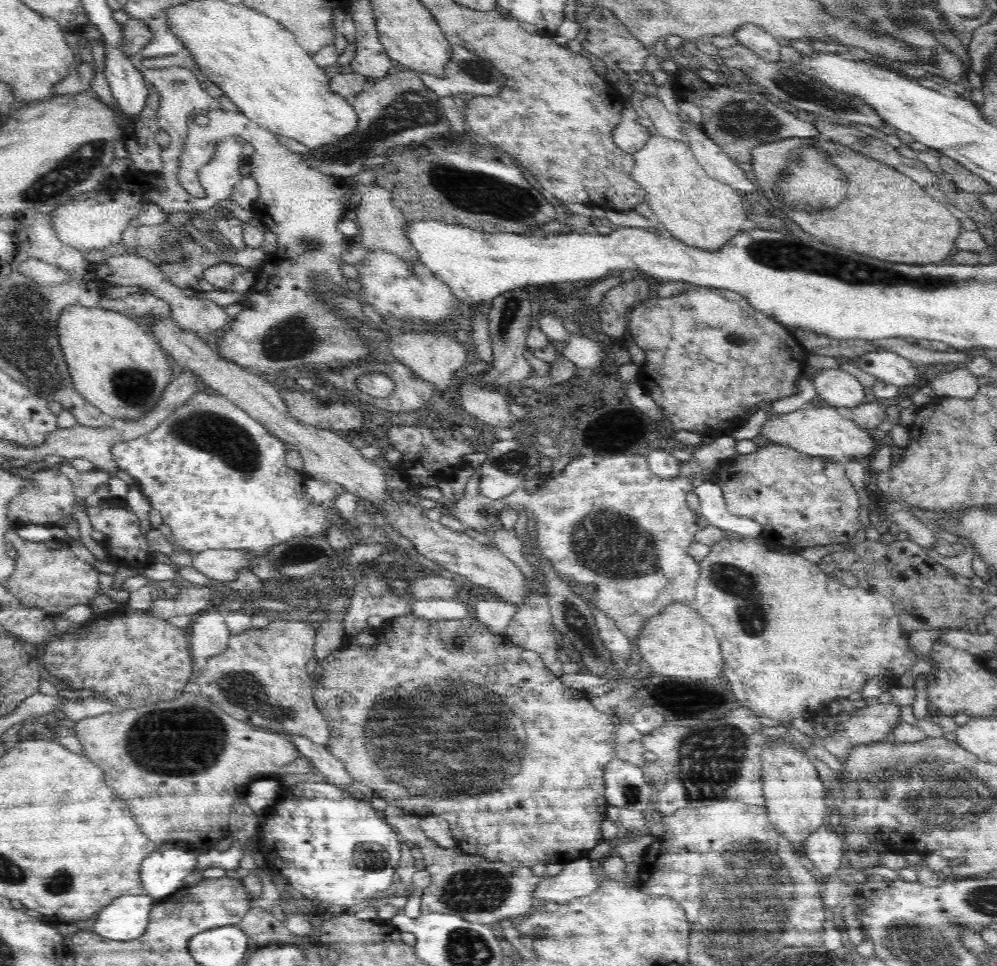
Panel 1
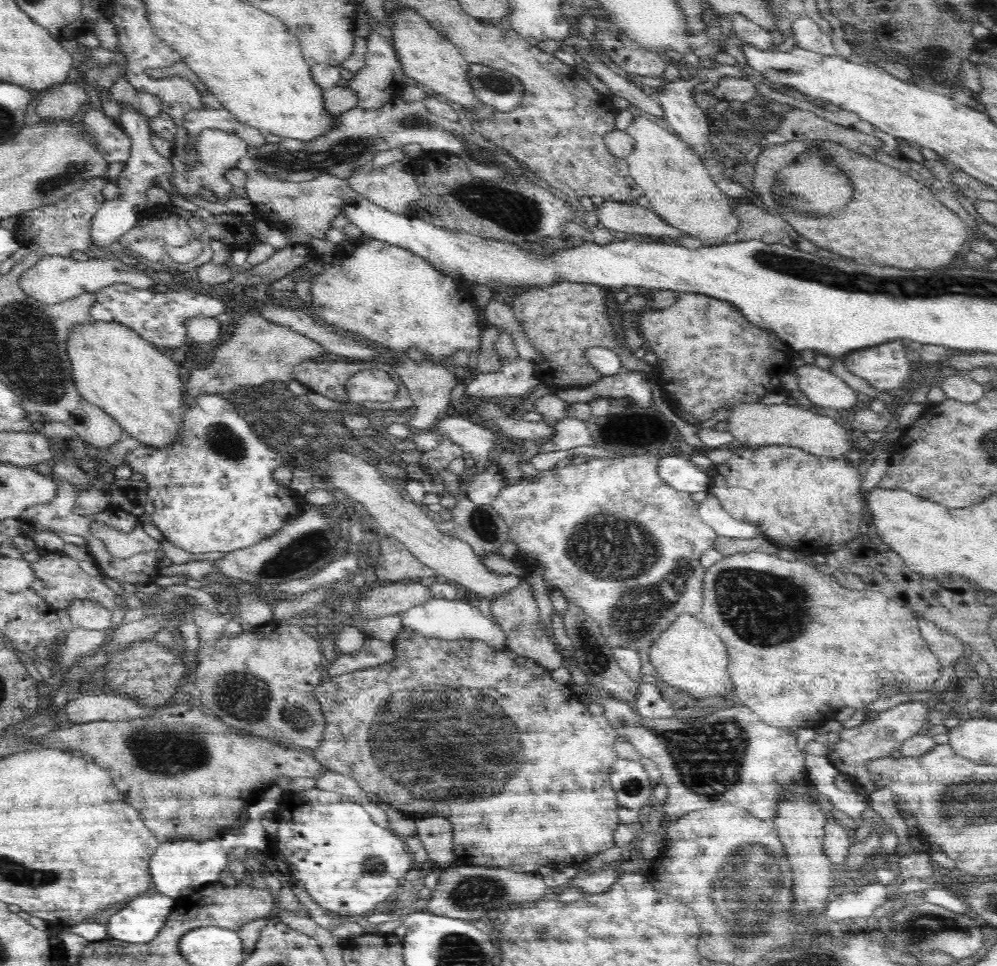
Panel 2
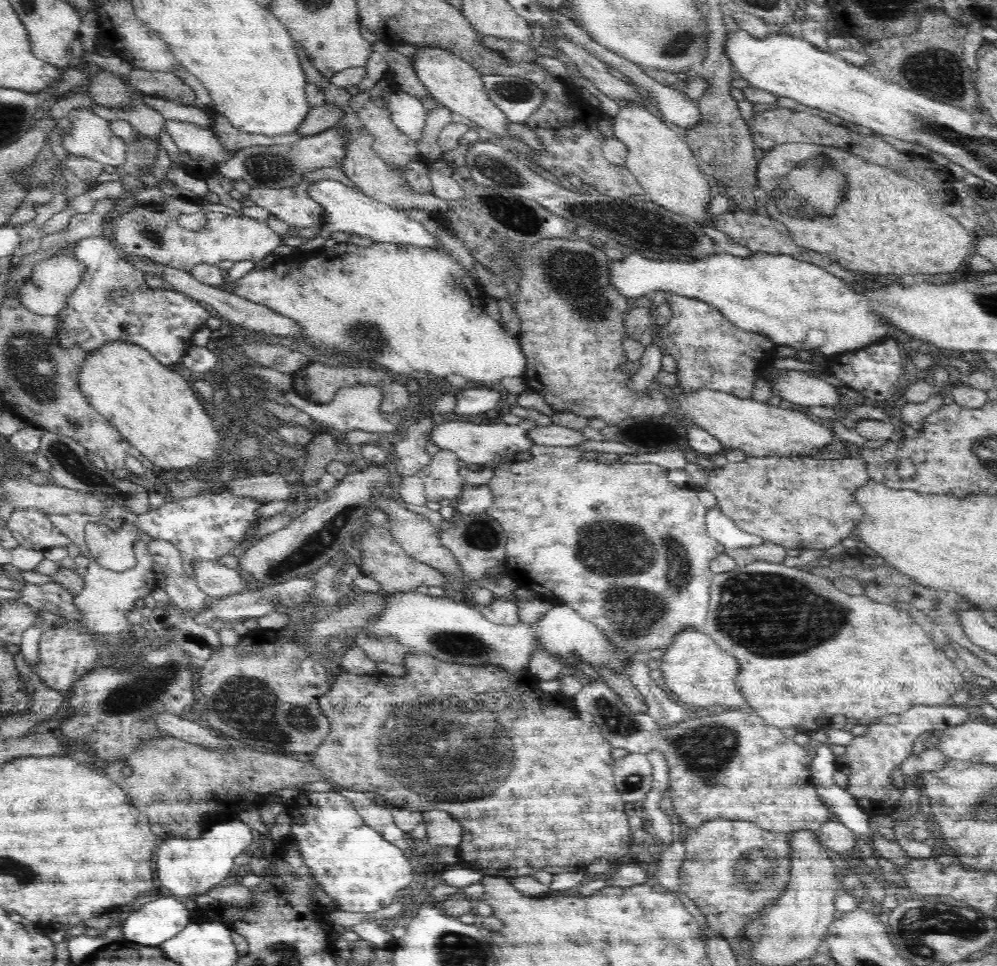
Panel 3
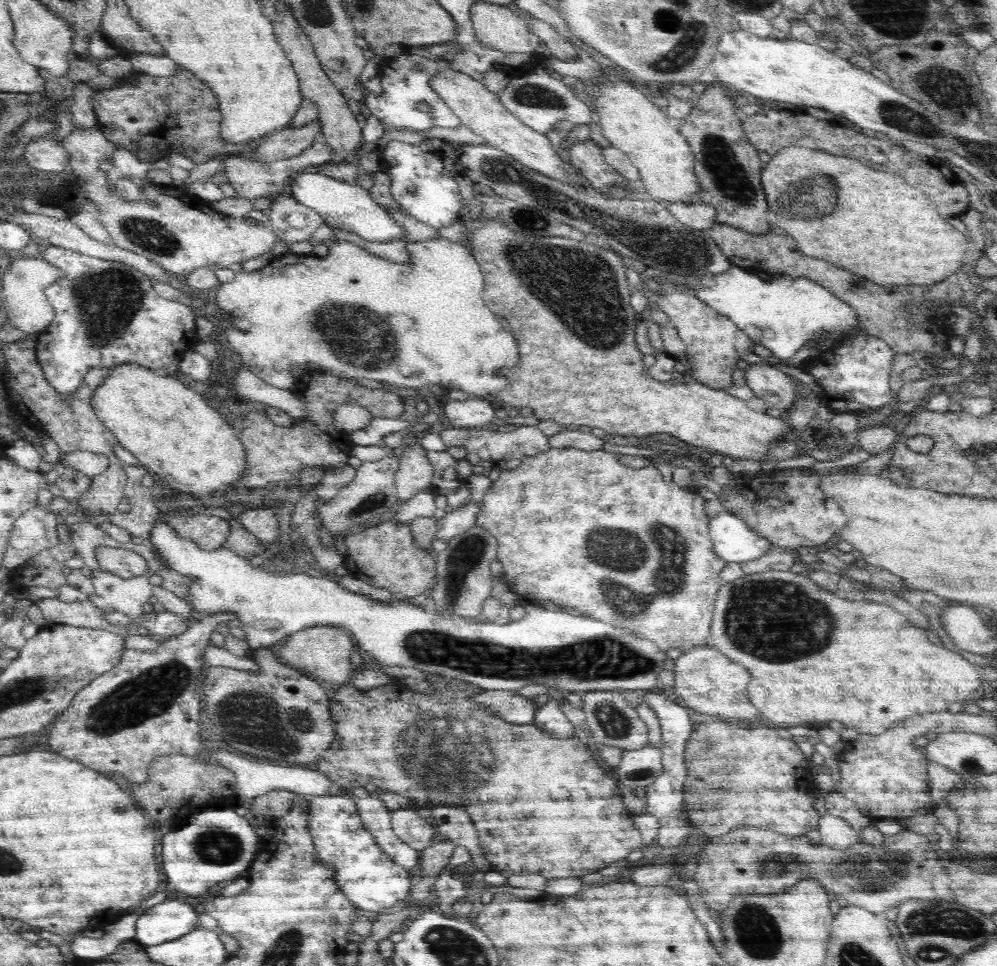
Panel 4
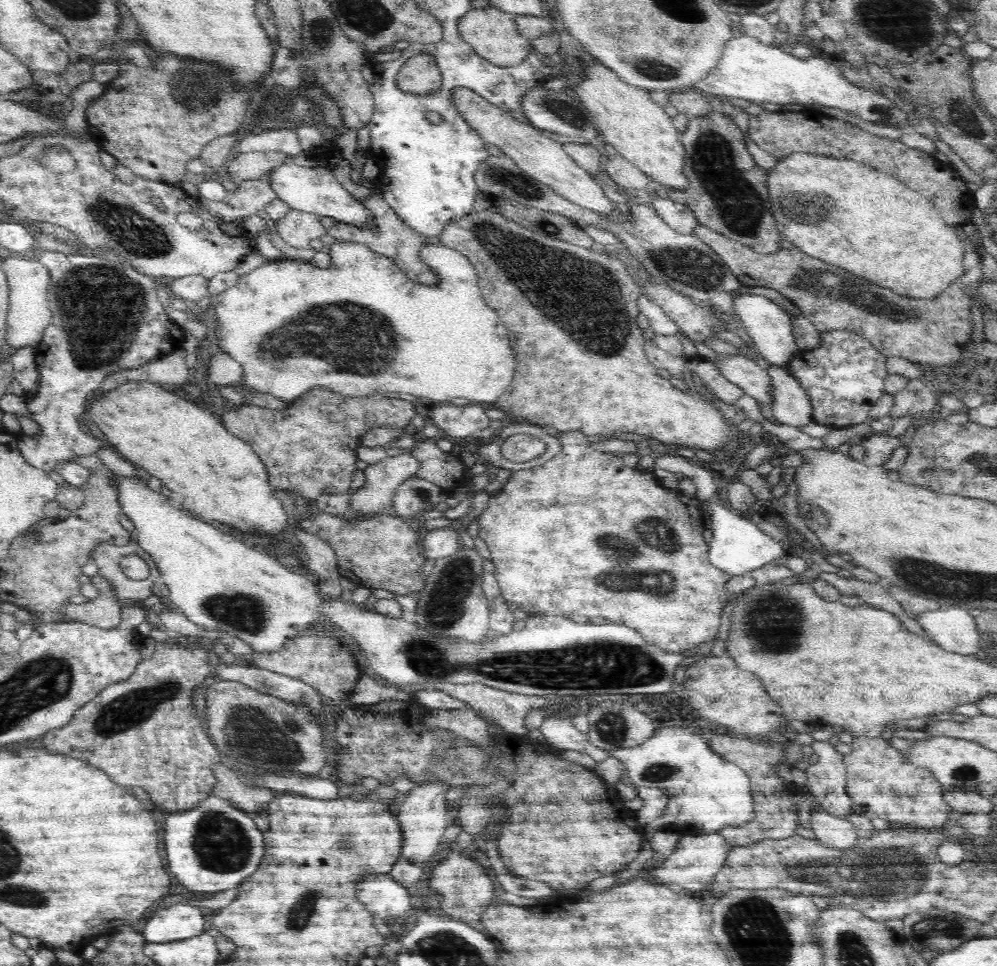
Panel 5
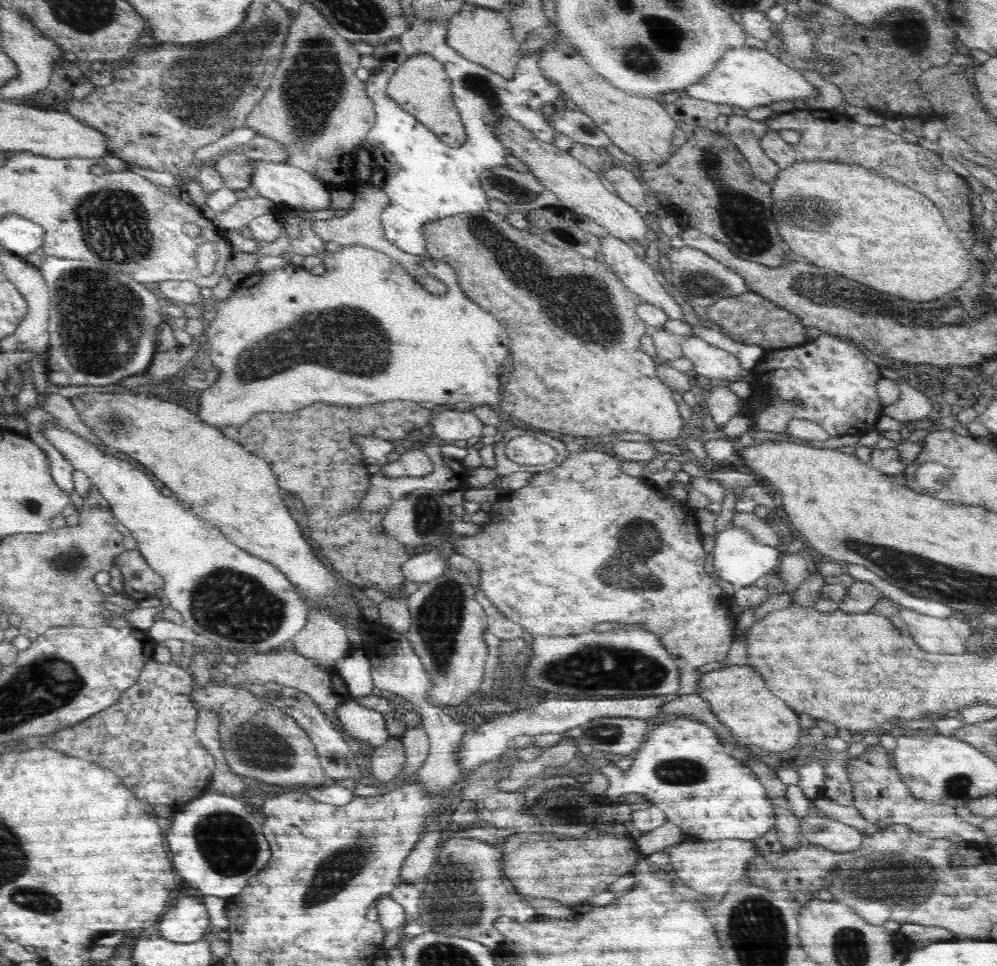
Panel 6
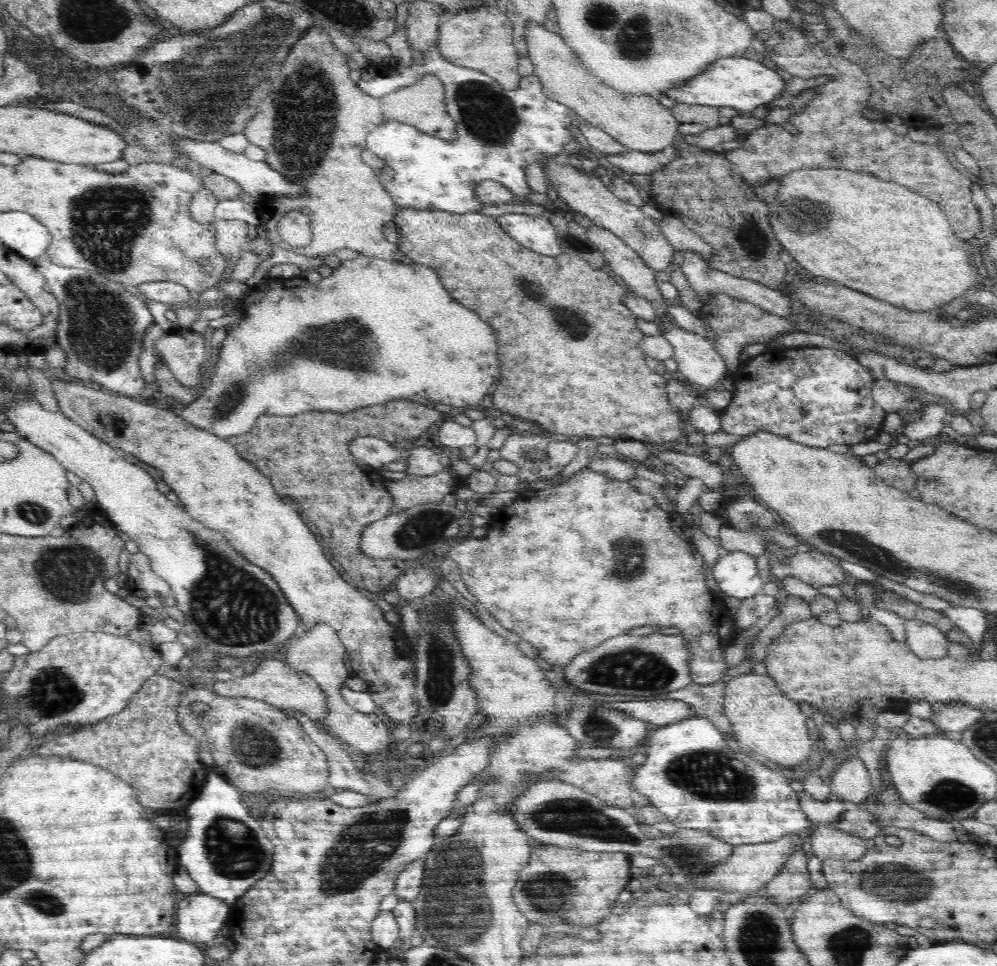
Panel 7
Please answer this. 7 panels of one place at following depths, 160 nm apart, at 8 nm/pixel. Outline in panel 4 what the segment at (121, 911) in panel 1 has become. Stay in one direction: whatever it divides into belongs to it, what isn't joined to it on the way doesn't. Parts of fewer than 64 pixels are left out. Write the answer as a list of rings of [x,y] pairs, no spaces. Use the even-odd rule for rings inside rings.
[[[166,900],[166,902],[156,902],[154,908],[150,908],[146,914],[142,914],[136,922],[136,936],[133,941],[142,946],[157,946],[192,932],[199,927],[198,914],[196,910],[180,900]]]

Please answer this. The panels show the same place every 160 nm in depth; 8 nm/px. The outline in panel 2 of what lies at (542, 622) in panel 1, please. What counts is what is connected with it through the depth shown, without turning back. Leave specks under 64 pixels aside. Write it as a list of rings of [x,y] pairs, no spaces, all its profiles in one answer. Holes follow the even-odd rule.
[[[525,575],[520,576],[520,584],[510,592],[495,596],[491,600],[490,614],[492,619],[506,633],[507,648],[518,656],[525,656],[535,660],[540,666],[553,671],[566,664],[557,644],[552,643],[544,634],[544,627],[540,621],[536,599],[532,596],[530,585],[525,581]]]

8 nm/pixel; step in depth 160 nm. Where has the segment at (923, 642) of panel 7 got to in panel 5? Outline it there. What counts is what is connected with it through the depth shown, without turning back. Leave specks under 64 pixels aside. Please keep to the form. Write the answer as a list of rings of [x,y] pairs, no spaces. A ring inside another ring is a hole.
[[[947,605],[917,617],[920,632],[946,652],[971,655],[978,650],[980,640],[974,618],[966,607]]]

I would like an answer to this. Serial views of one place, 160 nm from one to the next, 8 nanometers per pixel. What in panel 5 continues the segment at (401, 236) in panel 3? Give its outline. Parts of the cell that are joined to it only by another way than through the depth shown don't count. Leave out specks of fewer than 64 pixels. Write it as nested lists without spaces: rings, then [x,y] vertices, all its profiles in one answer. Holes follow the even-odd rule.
[[[287,161],[275,166],[266,177],[269,178],[270,186],[277,194],[277,198],[286,202],[290,209],[329,216],[340,223],[373,227],[371,212],[363,203],[353,199],[352,195],[340,185],[340,182],[334,178],[331,167],[323,167],[320,164],[315,167],[303,167]]]

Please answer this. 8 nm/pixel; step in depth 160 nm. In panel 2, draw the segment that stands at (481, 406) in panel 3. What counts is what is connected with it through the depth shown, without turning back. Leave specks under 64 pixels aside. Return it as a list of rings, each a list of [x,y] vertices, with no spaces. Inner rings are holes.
[[[500,331],[502,333],[495,347],[502,368],[499,372],[480,374],[467,380],[466,396],[470,398],[485,401],[499,397],[526,397],[530,388],[535,389],[540,383],[536,364],[520,359],[520,345],[510,339],[508,331]]]

